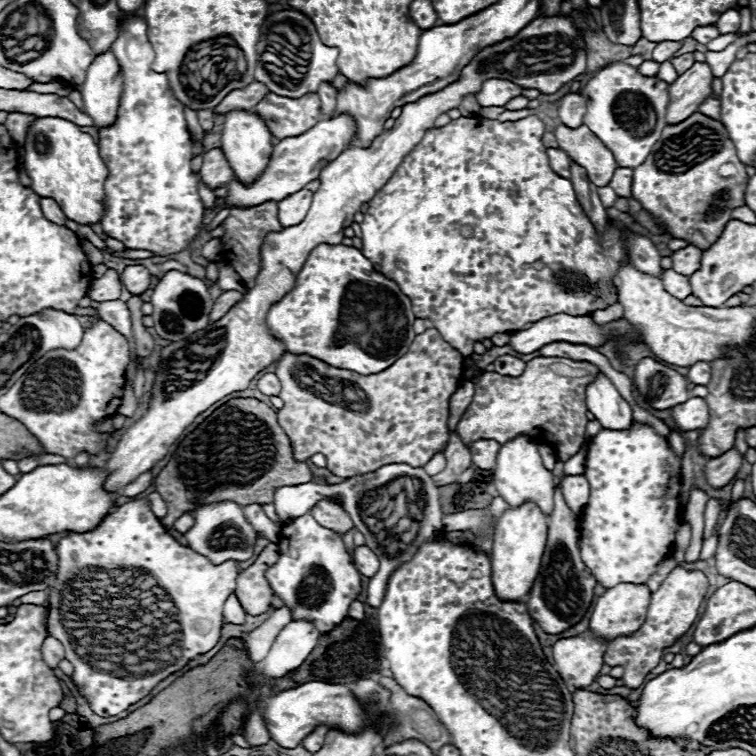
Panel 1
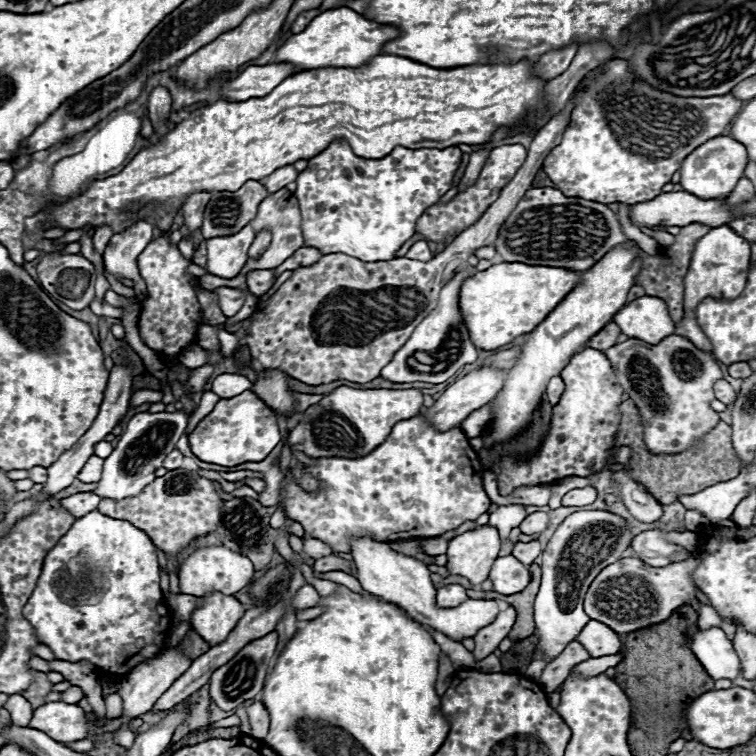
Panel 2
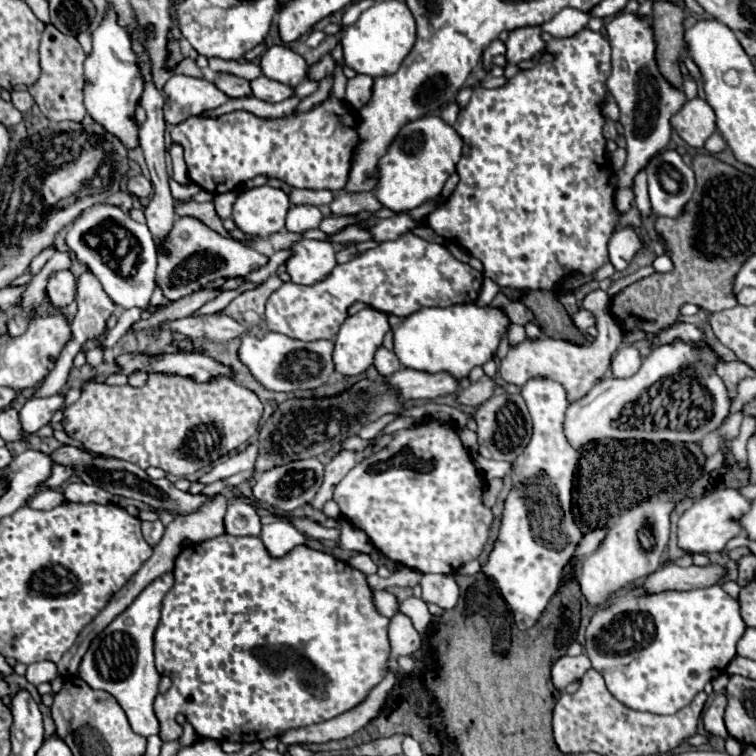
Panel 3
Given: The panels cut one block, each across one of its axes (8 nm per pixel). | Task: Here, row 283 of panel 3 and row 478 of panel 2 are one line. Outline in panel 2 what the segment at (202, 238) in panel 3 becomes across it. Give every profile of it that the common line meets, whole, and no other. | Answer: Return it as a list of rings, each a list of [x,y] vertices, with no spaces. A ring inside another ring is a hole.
[[[170,470],[168,474],[156,478],[142,494],[134,498],[124,498],[122,502],[102,500],[98,510],[104,516],[116,520],[128,520],[136,528],[144,530],[152,542],[166,554],[176,556],[188,548],[188,544],[200,536],[206,536],[216,530],[220,522],[222,498],[216,490],[216,482],[198,474],[196,470]]]

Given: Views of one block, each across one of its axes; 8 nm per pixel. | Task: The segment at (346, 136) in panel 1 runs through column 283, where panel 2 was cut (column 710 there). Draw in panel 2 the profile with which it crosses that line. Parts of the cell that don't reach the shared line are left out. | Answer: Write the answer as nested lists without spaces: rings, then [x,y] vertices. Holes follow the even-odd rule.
[[[716,136],[686,156],[686,160],[682,164],[680,184],[686,192],[690,192],[698,198],[706,198],[706,200],[726,198],[734,190],[736,182],[744,176],[746,162],[748,162],[746,148],[738,140],[734,140],[730,136]]]

